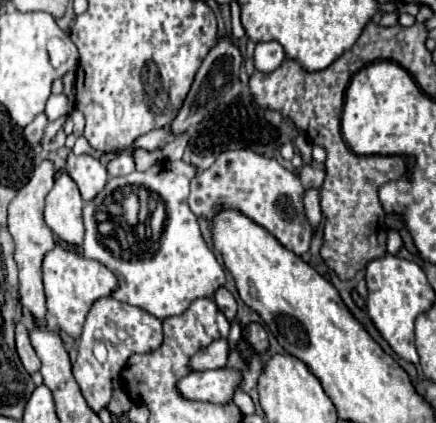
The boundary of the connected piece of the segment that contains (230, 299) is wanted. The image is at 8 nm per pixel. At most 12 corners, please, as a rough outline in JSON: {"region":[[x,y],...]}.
{"region":[[222,286],[214,300],[230,322],[236,318],[236,300]]}

